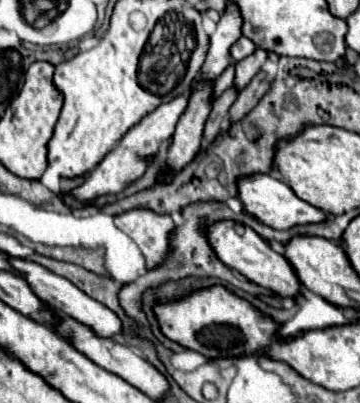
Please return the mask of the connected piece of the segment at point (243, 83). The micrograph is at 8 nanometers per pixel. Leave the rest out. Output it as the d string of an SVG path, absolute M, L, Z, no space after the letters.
M257 49L257 51L255 51L255 57L247 57L247 61L235 63L233 87L235 87L237 91L241 91L243 87L247 87L249 81L259 73L259 69L263 67L265 61L267 61L267 53L263 53L263 49Z

